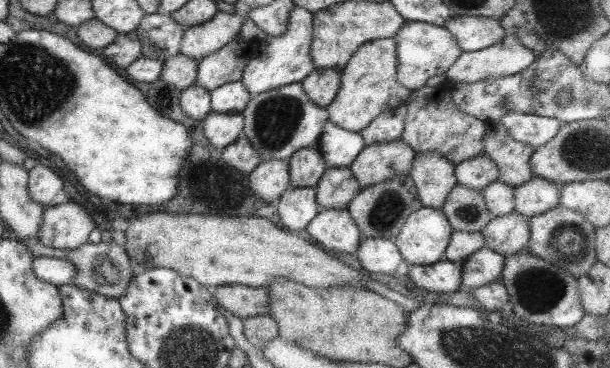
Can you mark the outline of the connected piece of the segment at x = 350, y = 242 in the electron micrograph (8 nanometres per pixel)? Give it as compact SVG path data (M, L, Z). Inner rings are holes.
M346 208L320 209L303 235L326 250L355 254L362 236Z

